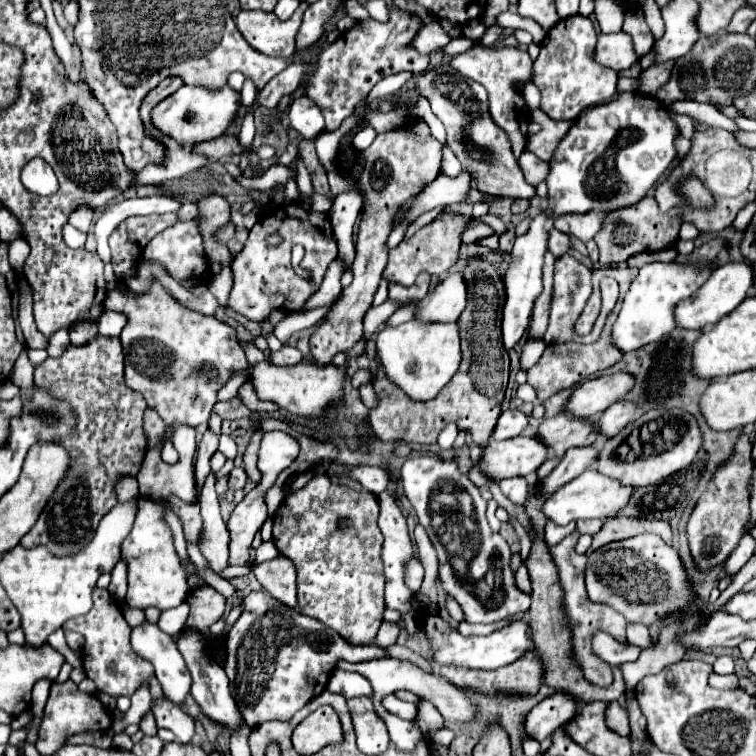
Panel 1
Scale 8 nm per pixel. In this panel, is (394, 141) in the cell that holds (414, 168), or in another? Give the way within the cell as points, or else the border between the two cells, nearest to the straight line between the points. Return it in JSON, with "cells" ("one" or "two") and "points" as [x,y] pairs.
{"cells":"one","points":[[405,154]]}

